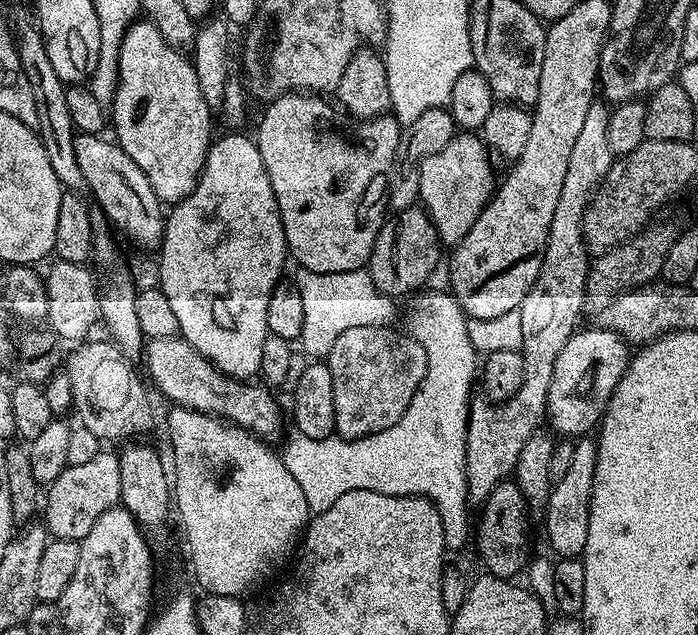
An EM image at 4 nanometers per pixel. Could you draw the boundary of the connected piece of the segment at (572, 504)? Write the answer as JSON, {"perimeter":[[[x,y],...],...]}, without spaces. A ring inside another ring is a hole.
{"perimeter":[[[580,438],[574,443],[574,454],[566,474],[562,474],[560,480],[555,481],[552,493],[548,499],[548,505],[542,510],[544,516],[544,532],[548,535],[548,544],[560,558],[580,558],[586,550],[586,534],[590,534],[590,498],[594,486],[594,466],[596,465],[596,442],[592,438]]]}

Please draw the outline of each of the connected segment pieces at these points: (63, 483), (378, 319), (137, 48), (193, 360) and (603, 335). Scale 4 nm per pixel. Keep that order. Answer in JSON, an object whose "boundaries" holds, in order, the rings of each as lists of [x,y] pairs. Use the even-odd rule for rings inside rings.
{"boundaries":[[[[101,450],[98,458],[86,462],[86,466],[69,464],[53,484],[47,485],[46,500],[48,505],[43,505],[42,517],[49,533],[57,540],[78,540],[86,538],[90,530],[94,530],[94,522],[106,514],[106,510],[120,504],[120,491],[122,490],[122,470],[120,458],[115,451]]],[[[350,270],[338,274],[322,274],[321,272],[297,271],[294,277],[296,289],[302,294],[302,311],[305,319],[302,322],[302,334],[298,341],[299,347],[305,356],[309,358],[327,357],[328,351],[338,342],[338,334],[342,330],[354,330],[354,326],[366,326],[373,324],[379,328],[391,325],[396,316],[397,301],[391,296],[380,293],[371,280],[371,274],[367,270]]],[[[137,19],[128,27],[120,44],[120,78],[116,82],[116,94],[110,101],[110,124],[116,127],[116,143],[138,162],[142,174],[150,178],[156,197],[168,206],[180,203],[194,190],[214,139],[214,110],[202,94],[195,63],[180,52],[183,51],[169,42],[152,20]]],[[[177,334],[170,338],[148,340],[142,353],[143,360],[149,374],[152,375],[151,383],[153,385],[156,383],[164,391],[165,398],[172,400],[168,402],[173,405],[199,412],[211,412],[212,415],[227,420],[230,424],[239,424],[241,428],[261,438],[269,438],[268,436],[274,435],[279,430],[280,408],[276,405],[275,398],[267,392],[269,391],[267,387],[259,388],[256,382],[235,380],[234,377],[227,376],[225,372],[220,372],[206,357],[198,354],[198,350],[194,350],[194,346],[190,346],[190,342],[186,342],[183,336]]],[[[604,326],[600,328],[584,328],[573,331],[572,337],[562,346],[557,361],[554,362],[554,375],[550,377],[550,390],[548,391],[548,408],[546,411],[547,423],[553,433],[564,438],[580,438],[597,427],[604,419],[604,411],[608,409],[610,398],[622,378],[622,374],[628,368],[630,359],[630,345],[623,340],[617,332]]]]}

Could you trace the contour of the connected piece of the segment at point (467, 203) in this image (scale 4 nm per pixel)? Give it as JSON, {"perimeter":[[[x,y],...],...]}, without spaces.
{"perimeter":[[[457,134],[437,156],[422,162],[419,203],[437,228],[441,245],[455,246],[459,240],[466,238],[478,214],[482,214],[492,199],[498,187],[498,176],[492,173],[492,160],[488,155],[490,149],[479,135]]]}

